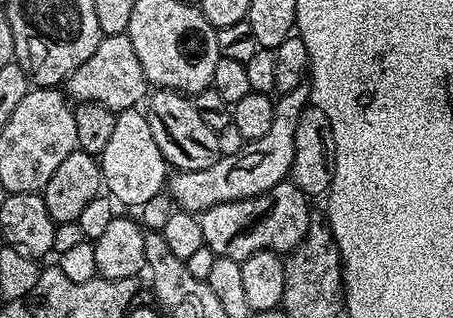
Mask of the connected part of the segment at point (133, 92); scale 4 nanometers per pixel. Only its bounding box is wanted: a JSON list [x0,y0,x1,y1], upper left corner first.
[66,35,148,113]

